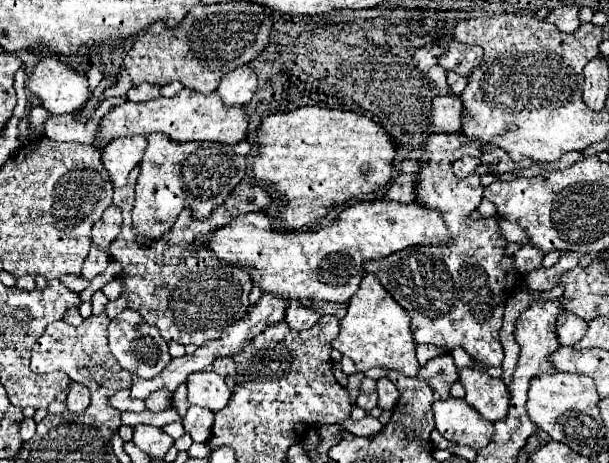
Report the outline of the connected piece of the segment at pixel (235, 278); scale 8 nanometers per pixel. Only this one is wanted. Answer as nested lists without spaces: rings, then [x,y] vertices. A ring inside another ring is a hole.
[[[136,167],[130,173],[128,183],[124,187],[114,187],[114,199],[112,199],[112,203],[116,207],[120,207],[122,217],[124,217],[122,231],[120,231],[118,239],[110,245],[110,255],[120,259],[120,263],[122,263],[122,273],[120,273],[120,279],[124,283],[124,295],[122,297],[130,301],[130,309],[136,309],[148,325],[158,327],[158,331],[160,331],[160,335],[164,337],[166,343],[180,343],[180,345],[192,343],[192,345],[200,347],[208,339],[216,339],[220,335],[220,331],[224,331],[224,327],[228,327],[228,323],[234,323],[236,319],[240,319],[240,315],[244,315],[244,311],[248,311],[248,307],[250,307],[248,295],[250,295],[250,289],[252,289],[252,279],[250,279],[248,271],[244,267],[220,261],[208,249],[206,241],[210,239],[210,235],[216,229],[228,225],[236,215],[242,215],[244,211],[264,211],[272,203],[272,199],[260,185],[252,185],[252,183],[242,181],[240,185],[236,185],[232,189],[232,195],[228,195],[228,199],[210,213],[208,219],[194,219],[192,211],[184,209],[180,213],[180,217],[176,219],[172,231],[164,239],[150,239],[150,237],[134,233],[134,227],[132,227],[132,215],[130,213],[132,213],[134,187],[136,187],[138,175],[140,175],[140,169]],[[198,237],[204,237],[206,241],[200,245],[198,251],[192,253],[194,243],[196,243]]]

